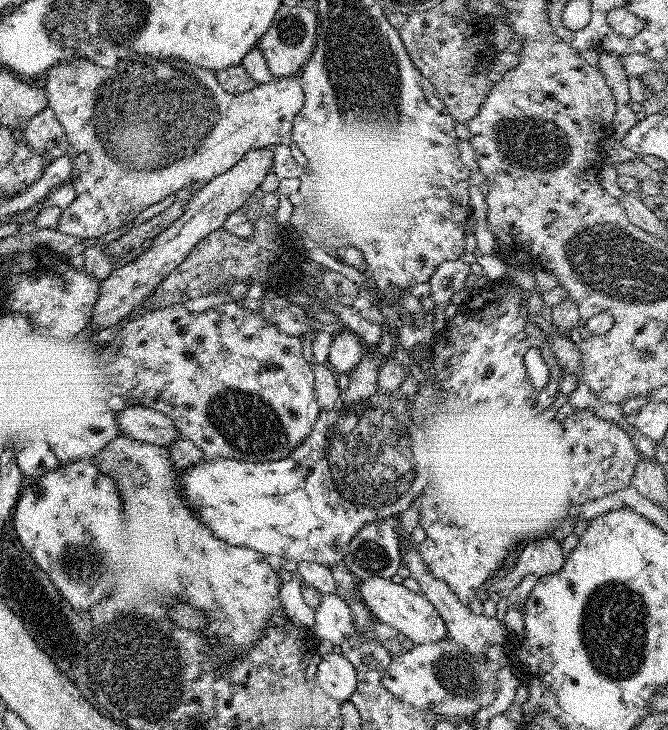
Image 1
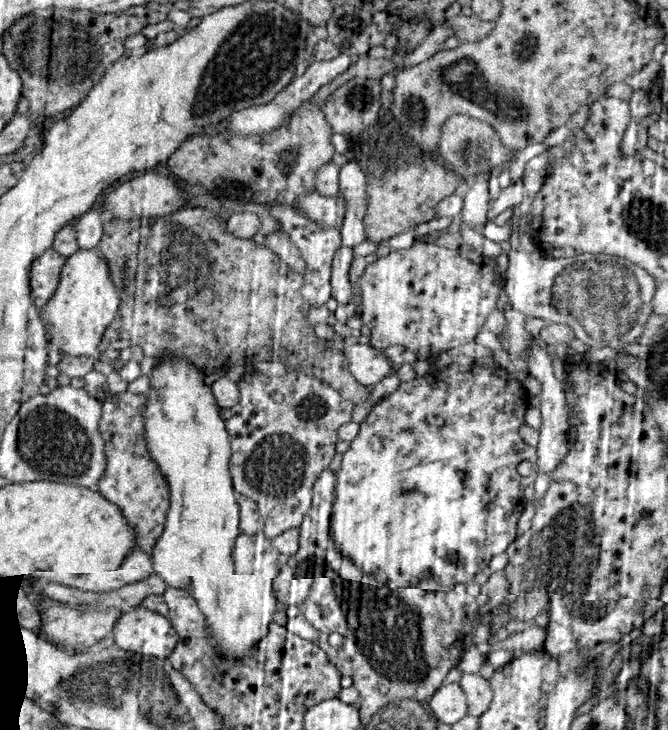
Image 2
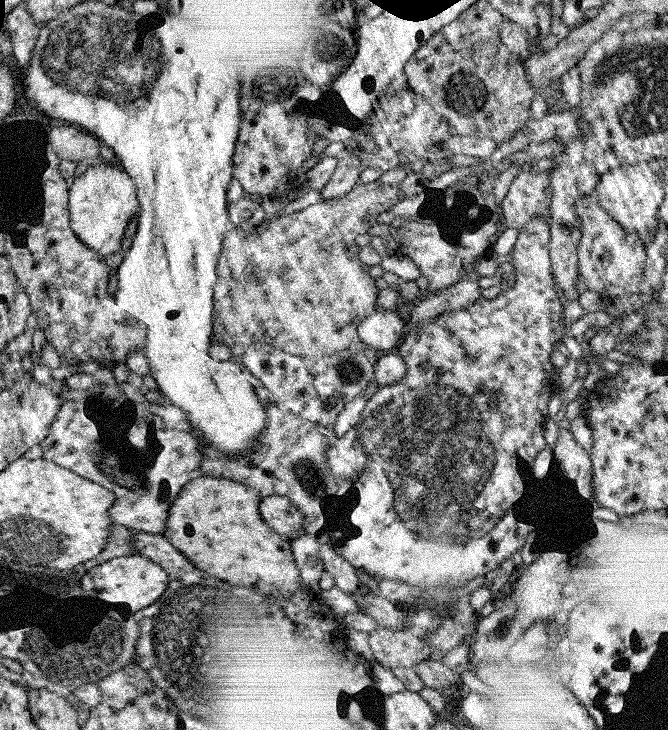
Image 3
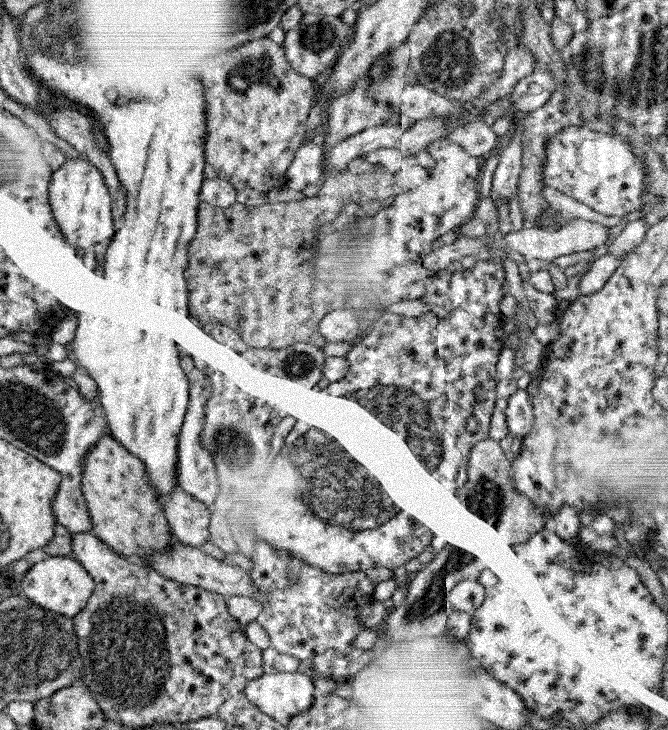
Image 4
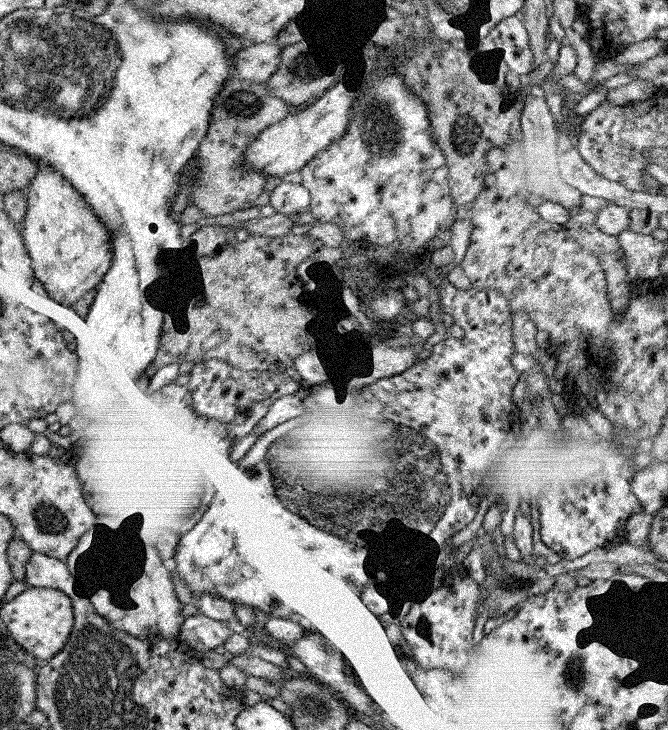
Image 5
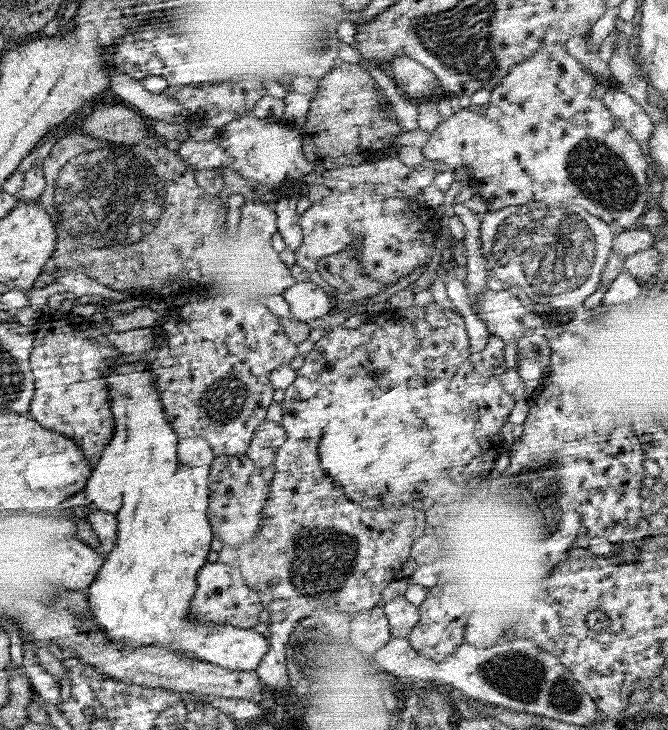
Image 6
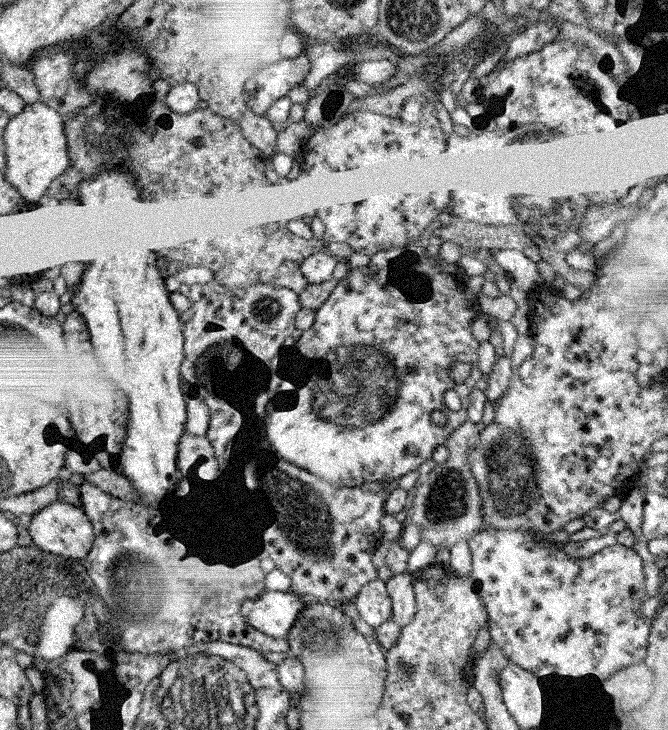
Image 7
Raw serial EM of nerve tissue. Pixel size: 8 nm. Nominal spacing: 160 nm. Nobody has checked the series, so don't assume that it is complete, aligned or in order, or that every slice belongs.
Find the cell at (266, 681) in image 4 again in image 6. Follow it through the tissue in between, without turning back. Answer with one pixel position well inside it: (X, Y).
(142, 597)

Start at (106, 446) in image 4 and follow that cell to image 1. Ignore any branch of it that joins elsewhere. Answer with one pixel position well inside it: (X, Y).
(236, 585)

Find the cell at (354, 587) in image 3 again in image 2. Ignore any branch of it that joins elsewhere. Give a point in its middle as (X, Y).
(277, 451)

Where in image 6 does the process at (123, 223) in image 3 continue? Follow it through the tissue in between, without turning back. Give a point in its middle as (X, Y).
(14, 251)

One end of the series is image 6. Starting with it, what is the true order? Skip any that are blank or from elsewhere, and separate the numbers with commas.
6, 2, 7, 4, 3, 5, 1

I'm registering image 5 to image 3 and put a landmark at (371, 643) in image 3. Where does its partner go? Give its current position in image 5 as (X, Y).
(226, 653)

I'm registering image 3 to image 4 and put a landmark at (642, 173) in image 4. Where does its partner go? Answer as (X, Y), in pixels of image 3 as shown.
(662, 200)

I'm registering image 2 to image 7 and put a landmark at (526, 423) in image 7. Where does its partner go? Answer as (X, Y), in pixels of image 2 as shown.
(575, 518)

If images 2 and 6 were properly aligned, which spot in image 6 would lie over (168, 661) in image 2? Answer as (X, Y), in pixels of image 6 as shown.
(100, 584)

